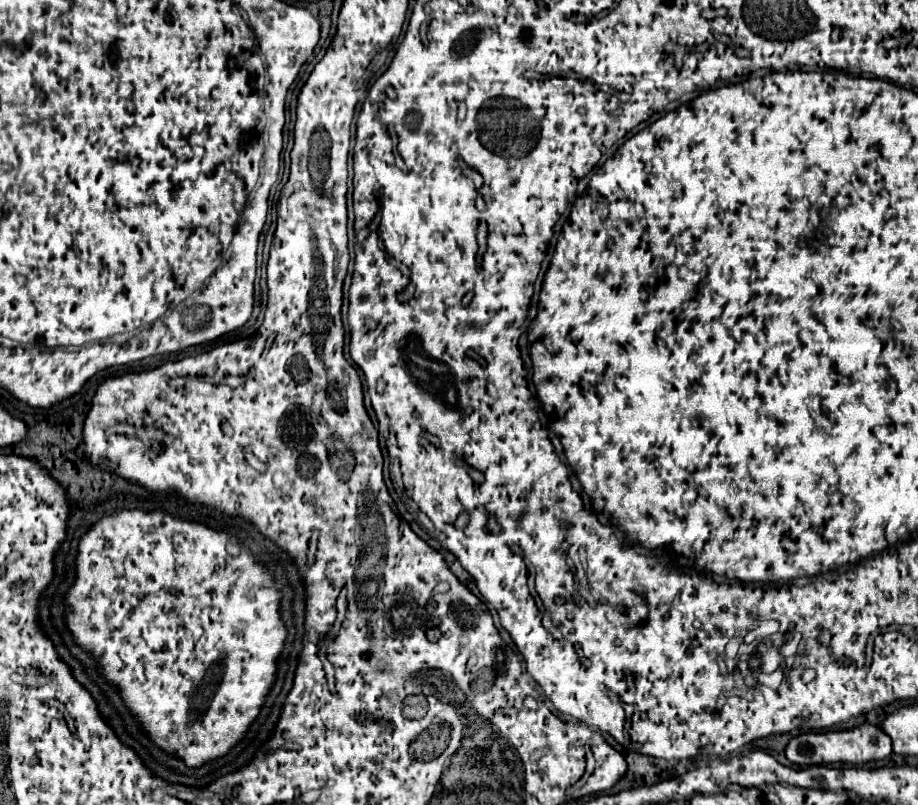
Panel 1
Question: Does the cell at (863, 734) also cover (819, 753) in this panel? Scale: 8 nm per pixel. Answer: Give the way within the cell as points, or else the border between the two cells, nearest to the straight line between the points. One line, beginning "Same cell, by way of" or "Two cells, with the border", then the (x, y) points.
Same cell, by way of (862, 741)

